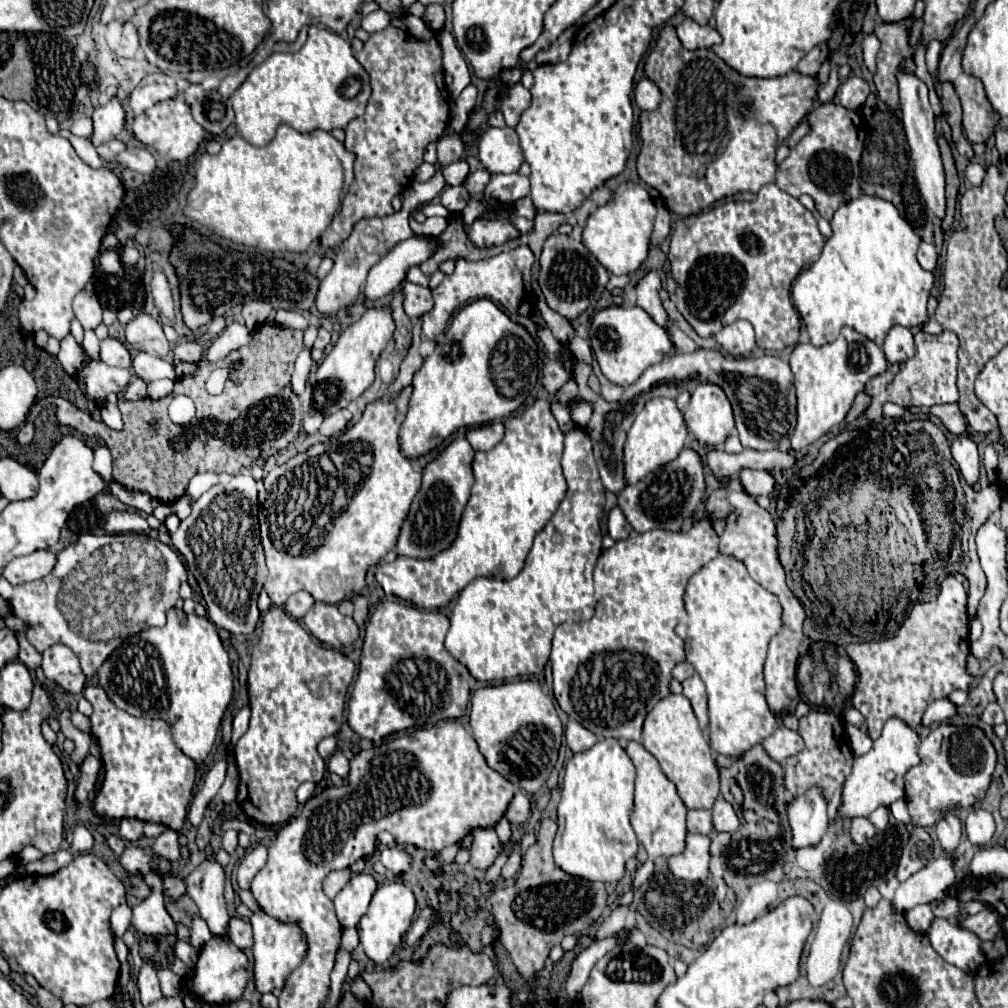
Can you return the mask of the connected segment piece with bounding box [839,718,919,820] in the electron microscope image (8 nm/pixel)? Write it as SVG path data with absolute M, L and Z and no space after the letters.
M891 718L887 720L883 734L873 742L873 748L863 754L857 756L853 760L853 770L847 776L845 784L843 784L843 792L841 792L841 818L855 818L855 816L869 816L873 810L877 810L879 806L889 806L895 800L905 796L905 772L913 766L919 764L919 736L905 726L901 720Z

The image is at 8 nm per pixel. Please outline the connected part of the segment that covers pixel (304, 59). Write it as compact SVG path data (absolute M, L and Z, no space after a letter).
M313 24L299 52L271 54L247 76L241 88L231 96L231 102L237 134L253 146L267 146L279 124L287 124L303 134L345 128L349 120L365 112L369 96L369 76L355 60L349 40Z

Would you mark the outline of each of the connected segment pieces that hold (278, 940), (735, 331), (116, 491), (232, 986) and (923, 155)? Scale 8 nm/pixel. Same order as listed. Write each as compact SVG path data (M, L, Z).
M257 910L251 916L251 926L253 926L253 978L255 978L255 988L257 992L265 994L271 992L273 988L283 988L289 972L301 964L307 952L305 944L305 934L301 932L299 926L295 924L283 924L265 912Z
M737 320L729 326L723 326L715 338L731 356L749 356L755 348L755 332L747 320Z
M117 482L109 484L109 492L111 492L113 496L117 496L123 504L127 504L127 506L131 506L131 508L137 508L137 510L141 510L141 512L147 512L147 514L151 514L153 508L159 504L159 502L157 502L155 498L151 498L149 494L135 492L135 490L127 490L127 488L123 488L123 486L117 484Z
M211 938L199 952L199 958L193 966L193 974L187 976L187 988L189 992L205 1002L205 1004L229 1004L243 996L243 990L247 986L247 956L233 946L231 942L225 942L221 938Z
M905 72L897 74L897 82L899 82L901 110L903 110L903 124L905 124L905 134L911 148L911 158L915 162L915 180L917 180L919 192L925 198L929 210L933 210L937 218L943 218L945 216L945 172L943 172L941 154L937 148L935 118L927 100L927 86L915 74L905 74Z

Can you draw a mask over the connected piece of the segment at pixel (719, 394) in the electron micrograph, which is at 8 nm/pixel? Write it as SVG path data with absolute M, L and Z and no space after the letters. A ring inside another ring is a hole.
M699 384L695 388L695 392L691 394L689 408L683 412L683 418L685 418L687 430L693 434L693 438L701 446L711 446L711 448L721 446L725 442L725 438L731 434L733 426L735 426L731 404L729 404L725 392L715 384Z

